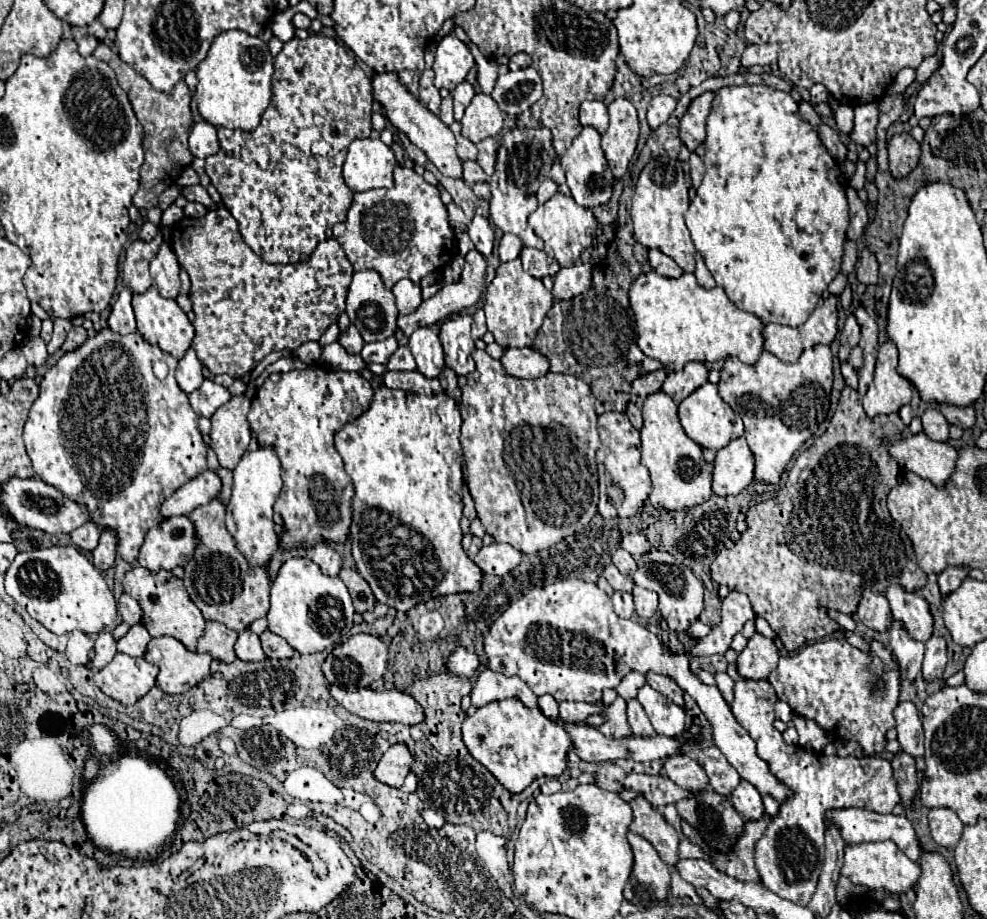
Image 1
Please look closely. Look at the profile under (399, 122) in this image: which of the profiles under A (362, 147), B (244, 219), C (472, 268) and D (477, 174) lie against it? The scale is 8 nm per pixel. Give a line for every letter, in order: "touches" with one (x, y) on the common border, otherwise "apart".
A: apart
B: touches (371, 90)
C: apart
D: touches (461, 169)

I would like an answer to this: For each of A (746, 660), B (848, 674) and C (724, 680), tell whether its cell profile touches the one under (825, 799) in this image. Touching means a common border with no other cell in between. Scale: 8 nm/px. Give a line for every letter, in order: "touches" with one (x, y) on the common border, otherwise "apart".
A: touches (753, 678)
B: touches (773, 688)
C: touches (733, 692)

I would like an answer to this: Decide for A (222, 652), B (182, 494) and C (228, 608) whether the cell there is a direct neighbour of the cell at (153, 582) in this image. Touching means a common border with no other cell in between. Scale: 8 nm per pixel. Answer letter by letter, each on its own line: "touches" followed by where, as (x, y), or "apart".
A: touches (200, 635)
B: apart
C: touches (192, 601)

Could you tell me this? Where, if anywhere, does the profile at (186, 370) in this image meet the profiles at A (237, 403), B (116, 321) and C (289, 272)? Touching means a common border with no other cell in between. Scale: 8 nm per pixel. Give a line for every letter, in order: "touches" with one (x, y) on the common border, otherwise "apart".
A: apart
B: apart
C: touches (196, 357)

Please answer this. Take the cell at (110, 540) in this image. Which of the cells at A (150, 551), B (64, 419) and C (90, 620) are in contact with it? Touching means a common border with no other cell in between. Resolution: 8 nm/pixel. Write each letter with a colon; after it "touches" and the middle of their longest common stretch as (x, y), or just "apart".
A: apart
B: touches (116, 536)
C: touches (94, 564)

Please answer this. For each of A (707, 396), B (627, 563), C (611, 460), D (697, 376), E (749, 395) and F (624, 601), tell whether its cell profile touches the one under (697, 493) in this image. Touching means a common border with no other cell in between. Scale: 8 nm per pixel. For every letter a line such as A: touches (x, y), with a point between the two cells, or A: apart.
A: touches (684, 429)
B: apart
C: touches (645, 466)
D: touches (670, 396)
E: apart
F: apart

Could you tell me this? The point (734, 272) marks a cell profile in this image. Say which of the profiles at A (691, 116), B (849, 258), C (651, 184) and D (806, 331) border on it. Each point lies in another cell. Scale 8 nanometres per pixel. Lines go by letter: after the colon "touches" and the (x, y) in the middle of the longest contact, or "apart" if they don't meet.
A: touches (706, 117)
B: touches (842, 254)
C: touches (688, 229)
D: touches (792, 326)

